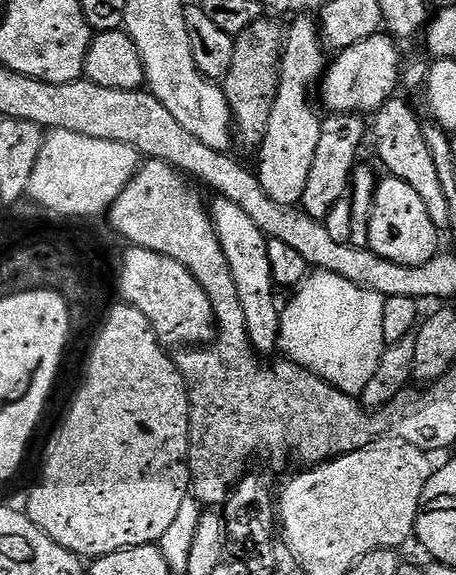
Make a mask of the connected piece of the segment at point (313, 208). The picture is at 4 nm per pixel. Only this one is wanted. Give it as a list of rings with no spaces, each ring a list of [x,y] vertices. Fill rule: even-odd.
[[[335,113],[327,116],[320,127],[320,139],[316,146],[316,156],[312,159],[312,171],[308,174],[308,184],[304,186],[304,195],[300,208],[312,215],[317,221],[325,222],[326,216],[336,203],[347,200],[350,191],[350,178],[354,176],[354,167],[359,164],[358,152],[362,149],[362,140],[367,140],[368,125],[361,116],[353,113]]]

